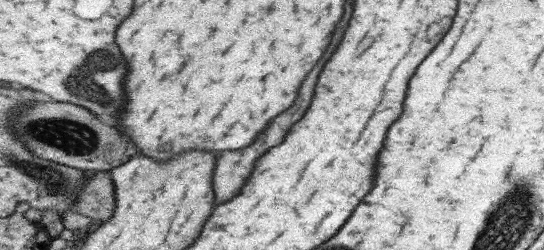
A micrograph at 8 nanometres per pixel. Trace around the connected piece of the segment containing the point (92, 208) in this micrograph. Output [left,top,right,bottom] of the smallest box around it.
[74,171,116,224]

